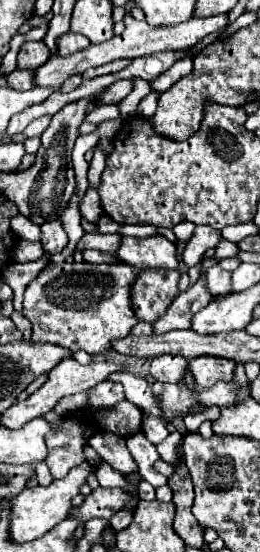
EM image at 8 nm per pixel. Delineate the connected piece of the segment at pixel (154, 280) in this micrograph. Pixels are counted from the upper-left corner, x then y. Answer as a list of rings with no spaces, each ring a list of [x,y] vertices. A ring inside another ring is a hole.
[[[140,271],[130,287],[130,305],[140,321],[152,323],[178,295],[180,271]]]

